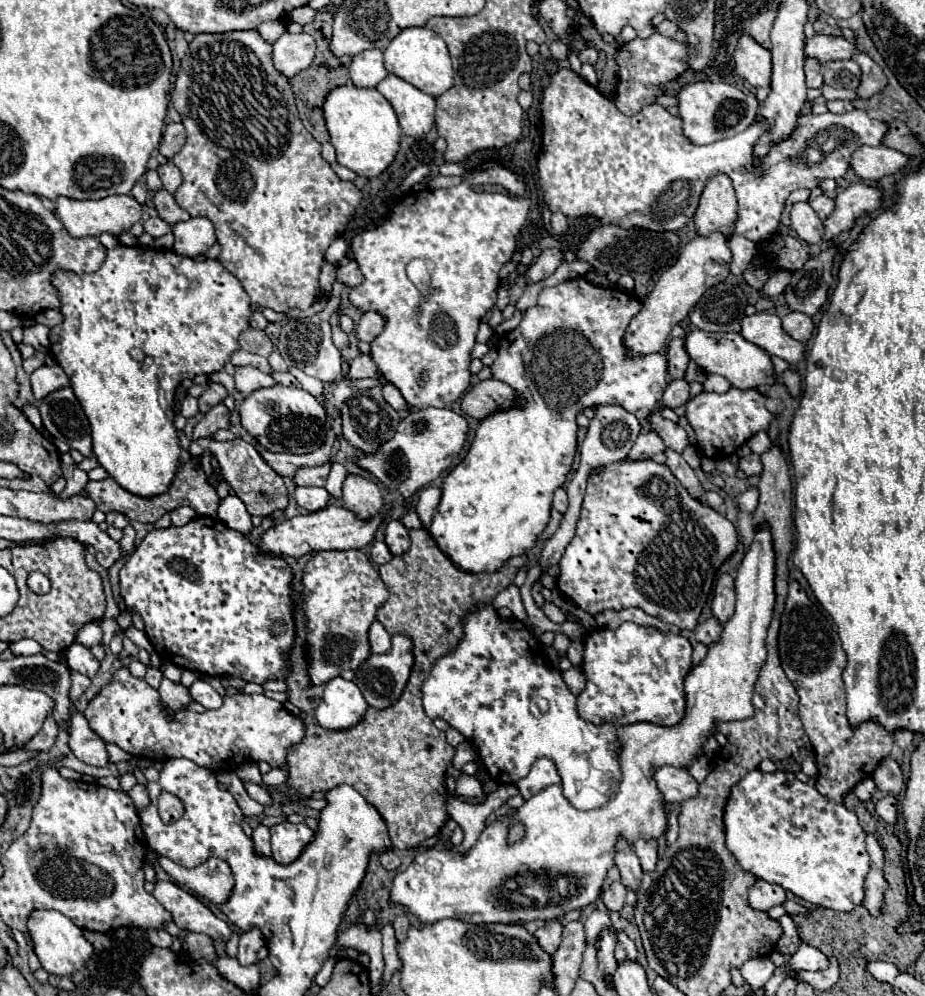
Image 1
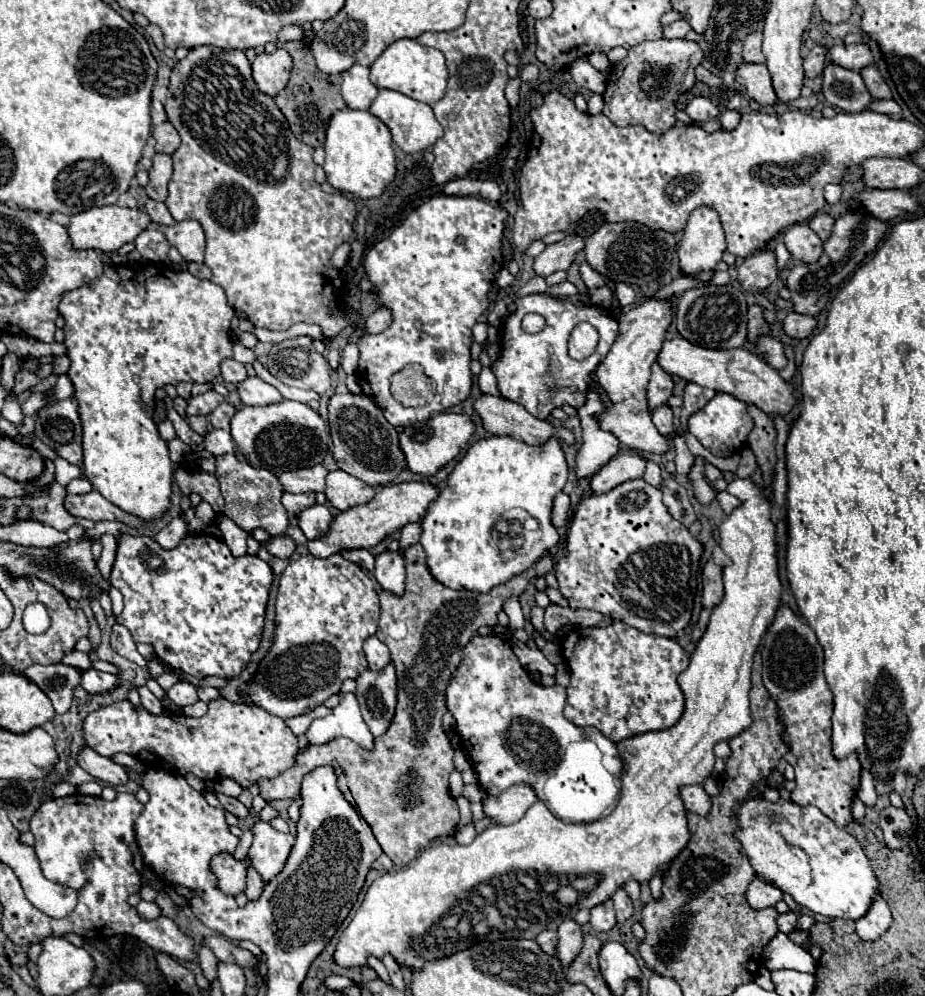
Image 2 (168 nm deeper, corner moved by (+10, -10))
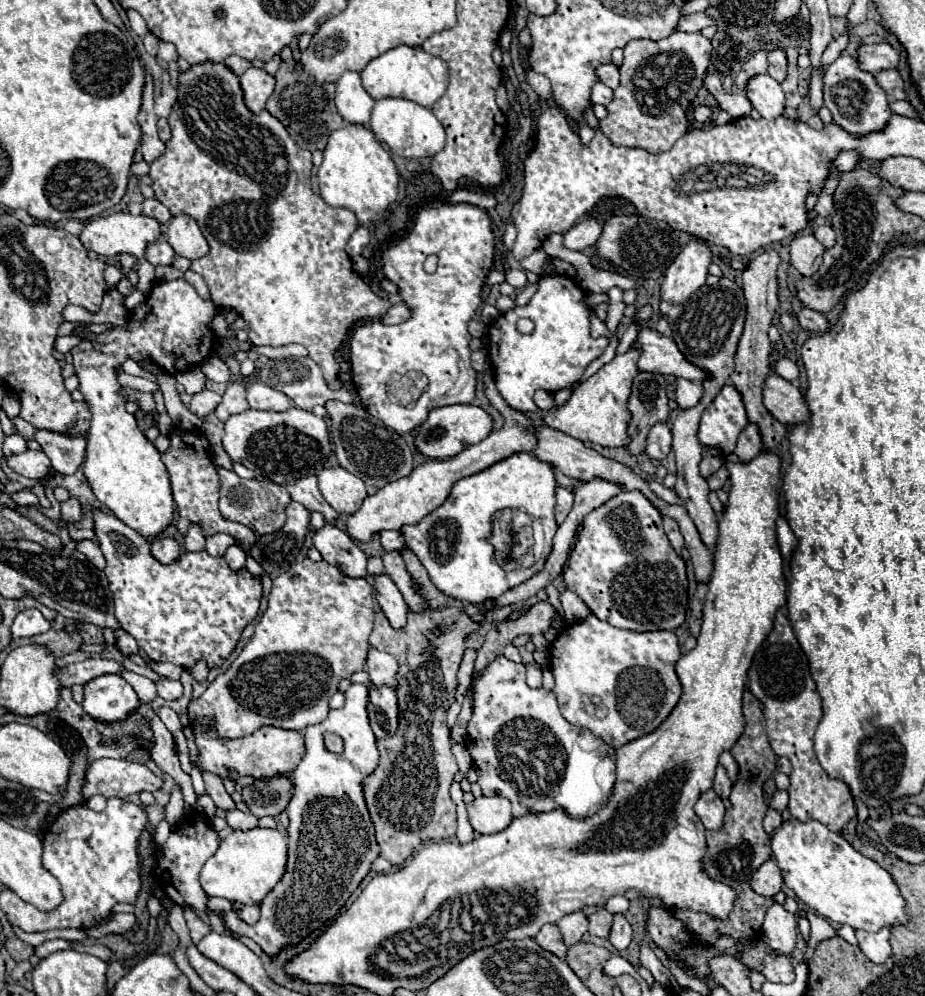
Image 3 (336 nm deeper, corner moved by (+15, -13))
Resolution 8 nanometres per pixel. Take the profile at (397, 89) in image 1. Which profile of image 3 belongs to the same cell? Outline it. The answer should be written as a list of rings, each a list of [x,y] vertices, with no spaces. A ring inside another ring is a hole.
[[[384,97],[378,99],[372,117],[370,117],[370,129],[374,131],[376,139],[384,143],[392,153],[400,153],[402,157],[432,157],[444,149],[444,127],[434,117],[434,113],[418,103],[412,103],[408,99],[396,99],[396,97]]]

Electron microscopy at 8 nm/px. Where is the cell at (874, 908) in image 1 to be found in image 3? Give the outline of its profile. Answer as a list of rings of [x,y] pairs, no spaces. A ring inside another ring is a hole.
[[[882,927],[876,933],[868,933],[858,929],[856,931],[856,939],[858,939],[858,947],[862,949],[862,953],[872,961],[872,963],[884,963],[890,957],[890,927]]]

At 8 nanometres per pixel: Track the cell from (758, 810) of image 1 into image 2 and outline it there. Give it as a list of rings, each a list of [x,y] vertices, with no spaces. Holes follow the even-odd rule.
[[[747,800],[739,810],[739,824],[741,832],[737,834],[739,842],[743,844],[743,854],[749,858],[755,874],[775,884],[779,890],[793,896],[793,900],[815,914],[823,914],[829,918],[849,918],[857,920],[867,914],[877,894],[881,894],[879,878],[871,868],[871,860],[865,856],[861,844],[855,836],[837,828],[819,808],[815,806],[799,806],[787,800],[767,802],[767,800]]]

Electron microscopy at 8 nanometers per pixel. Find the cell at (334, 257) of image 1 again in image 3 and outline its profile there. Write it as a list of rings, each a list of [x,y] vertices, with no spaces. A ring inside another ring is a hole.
[[[348,123],[330,133],[324,149],[324,161],[318,169],[318,181],[320,181],[320,195],[328,205],[346,207],[356,213],[360,227],[350,237],[346,253],[348,257],[360,255],[370,239],[366,225],[370,221],[384,219],[386,207],[398,195],[398,171],[394,161],[390,159],[390,153],[382,147],[382,143],[374,137],[374,133],[368,127]]]

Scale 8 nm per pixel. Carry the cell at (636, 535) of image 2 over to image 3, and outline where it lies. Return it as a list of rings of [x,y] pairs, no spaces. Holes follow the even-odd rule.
[[[622,491],[582,519],[562,577],[566,589],[574,591],[588,605],[592,615],[618,629],[636,633],[676,631],[684,623],[688,603],[686,563],[664,535],[660,511],[640,491]]]

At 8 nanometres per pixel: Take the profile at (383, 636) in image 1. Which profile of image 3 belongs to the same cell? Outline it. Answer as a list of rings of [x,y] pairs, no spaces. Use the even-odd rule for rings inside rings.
[[[370,649],[366,659],[366,673],[374,685],[396,687],[396,659],[390,653]]]

